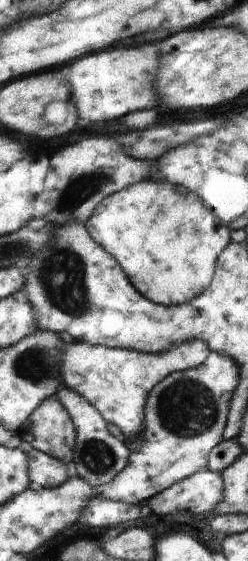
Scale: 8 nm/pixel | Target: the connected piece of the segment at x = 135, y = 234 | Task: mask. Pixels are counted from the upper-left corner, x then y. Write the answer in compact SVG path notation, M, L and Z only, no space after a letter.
M152 179L108 196L85 225L123 267L128 281L146 299L165 306L188 303L208 289L219 256L231 243L232 229L196 193Z

